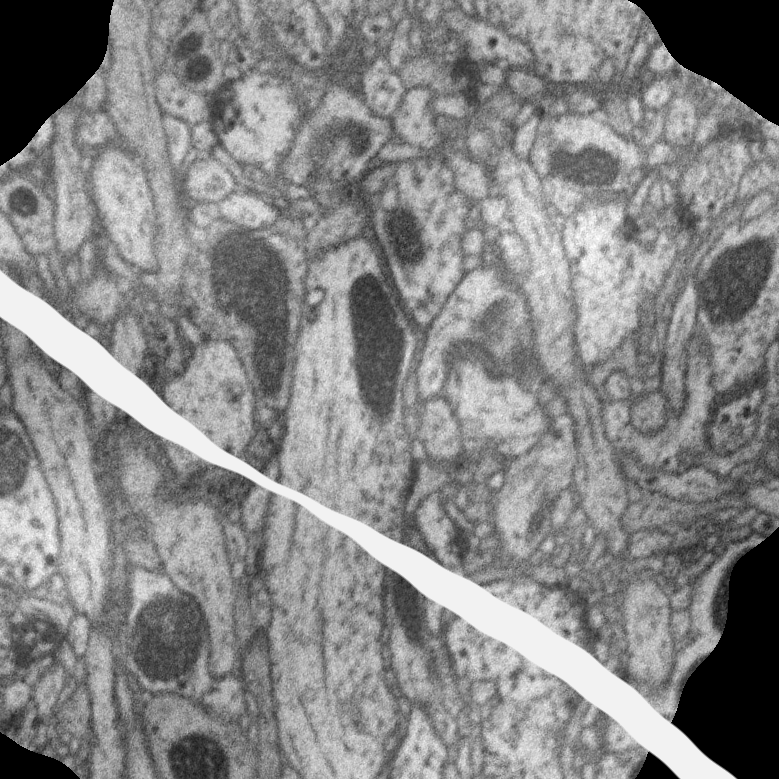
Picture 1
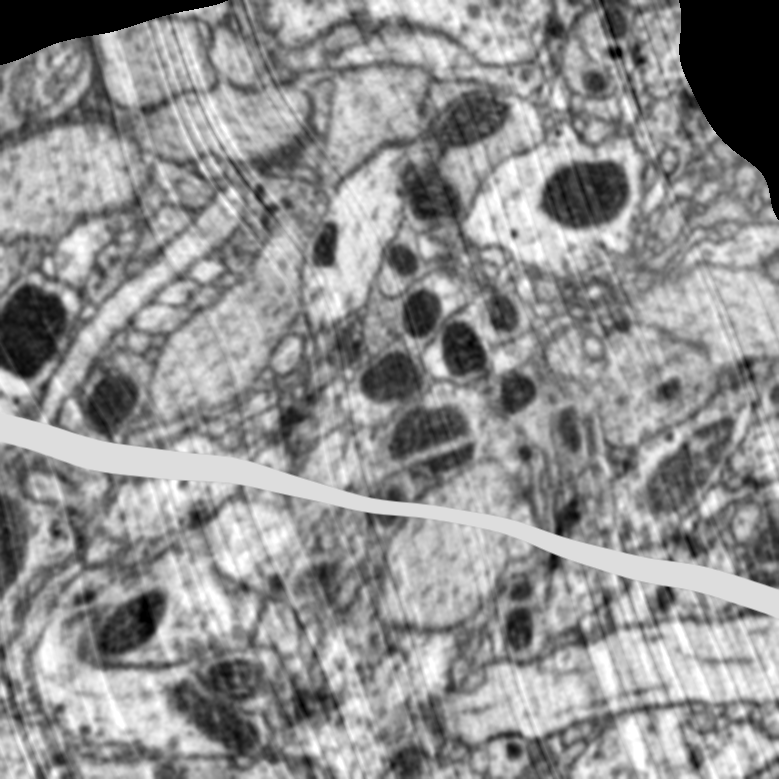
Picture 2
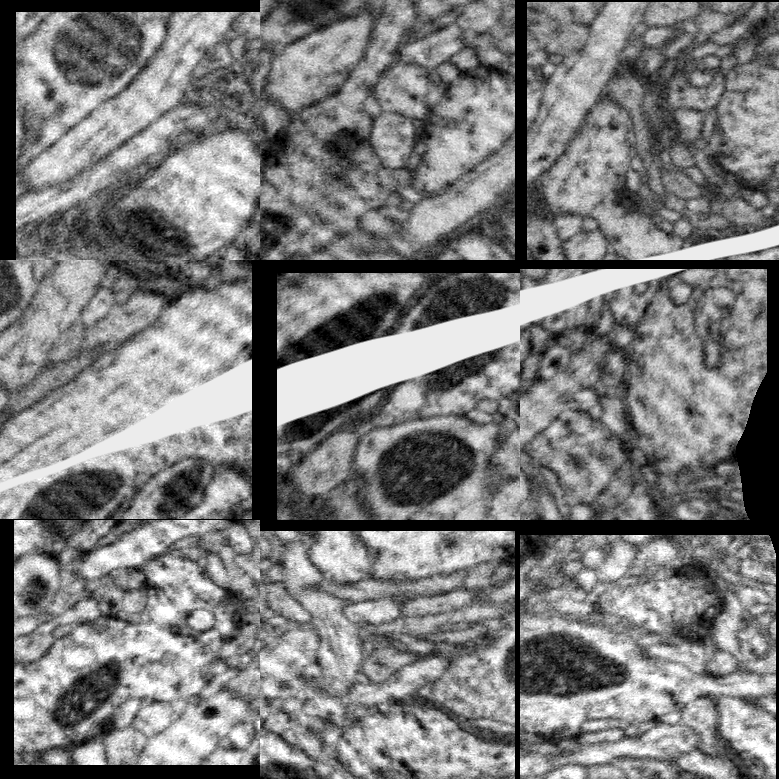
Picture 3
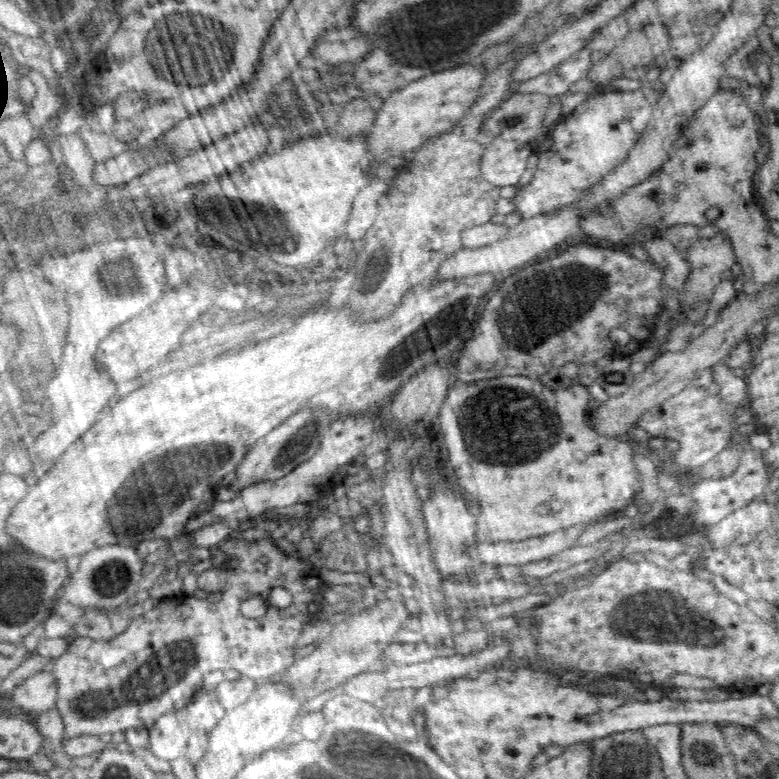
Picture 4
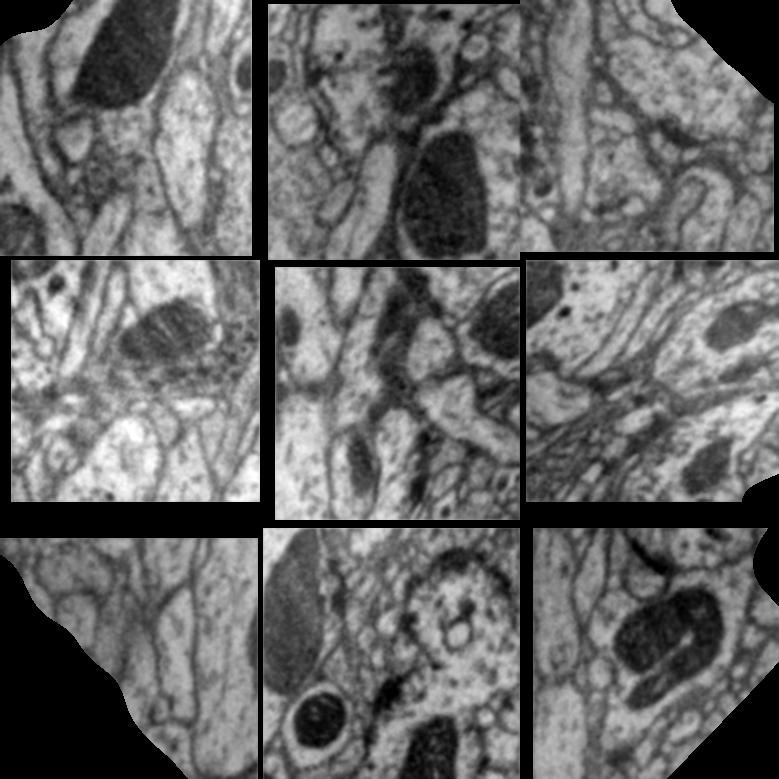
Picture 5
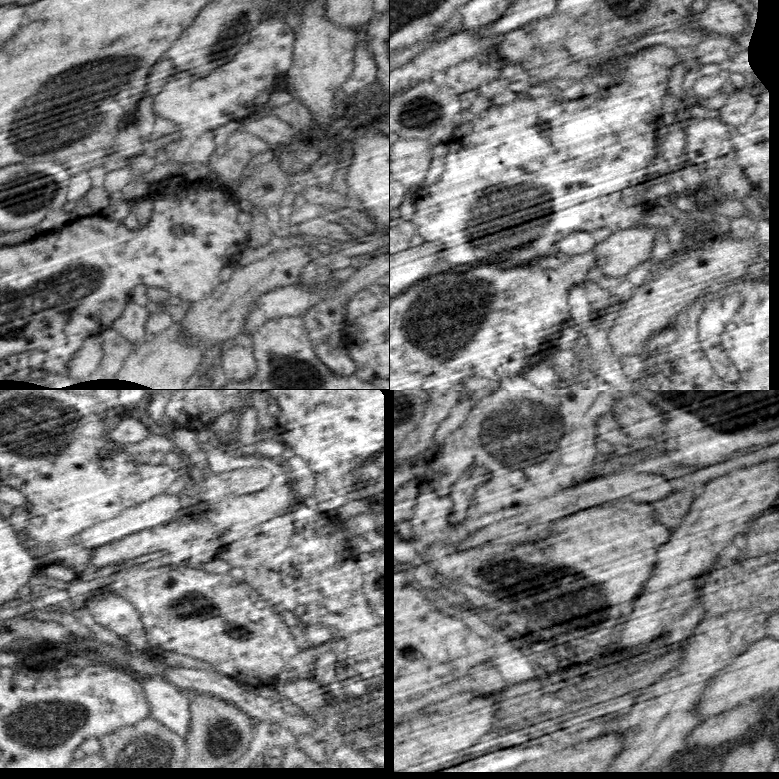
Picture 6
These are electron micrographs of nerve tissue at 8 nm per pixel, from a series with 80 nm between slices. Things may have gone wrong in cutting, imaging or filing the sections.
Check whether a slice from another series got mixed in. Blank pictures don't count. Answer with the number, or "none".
2

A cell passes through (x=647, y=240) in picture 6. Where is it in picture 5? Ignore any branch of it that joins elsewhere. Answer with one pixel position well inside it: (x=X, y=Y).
(x=516, y=33)

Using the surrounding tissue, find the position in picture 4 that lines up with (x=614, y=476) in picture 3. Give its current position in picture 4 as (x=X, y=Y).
(x=731, y=445)

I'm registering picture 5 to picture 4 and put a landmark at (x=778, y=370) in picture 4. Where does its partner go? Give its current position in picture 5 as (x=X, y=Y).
(x=647, y=77)

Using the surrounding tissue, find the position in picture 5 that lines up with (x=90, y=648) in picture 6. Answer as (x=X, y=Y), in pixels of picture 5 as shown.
(x=688, y=399)

